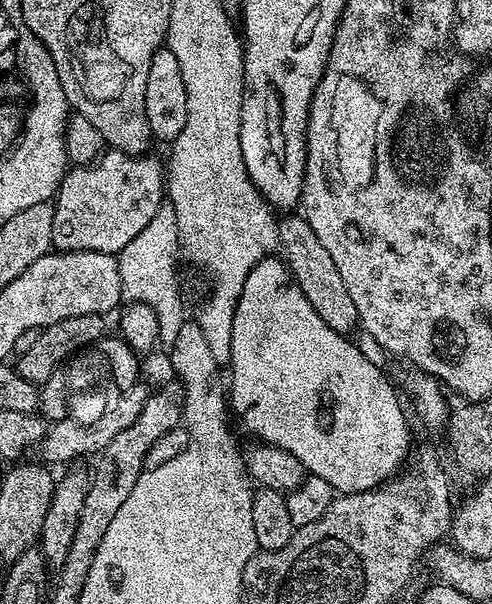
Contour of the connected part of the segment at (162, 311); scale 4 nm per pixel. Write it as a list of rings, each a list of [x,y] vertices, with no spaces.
[[[169,200],[163,201],[160,208],[156,208],[156,216],[148,220],[146,225],[133,240],[117,255],[118,267],[120,268],[120,284],[122,285],[122,297],[127,303],[139,302],[148,304],[152,312],[156,312],[158,321],[158,341],[163,347],[169,348],[179,341],[182,334],[182,325],[186,322],[186,310],[182,307],[182,290],[178,287],[178,258],[180,249],[178,241],[176,211]]]

